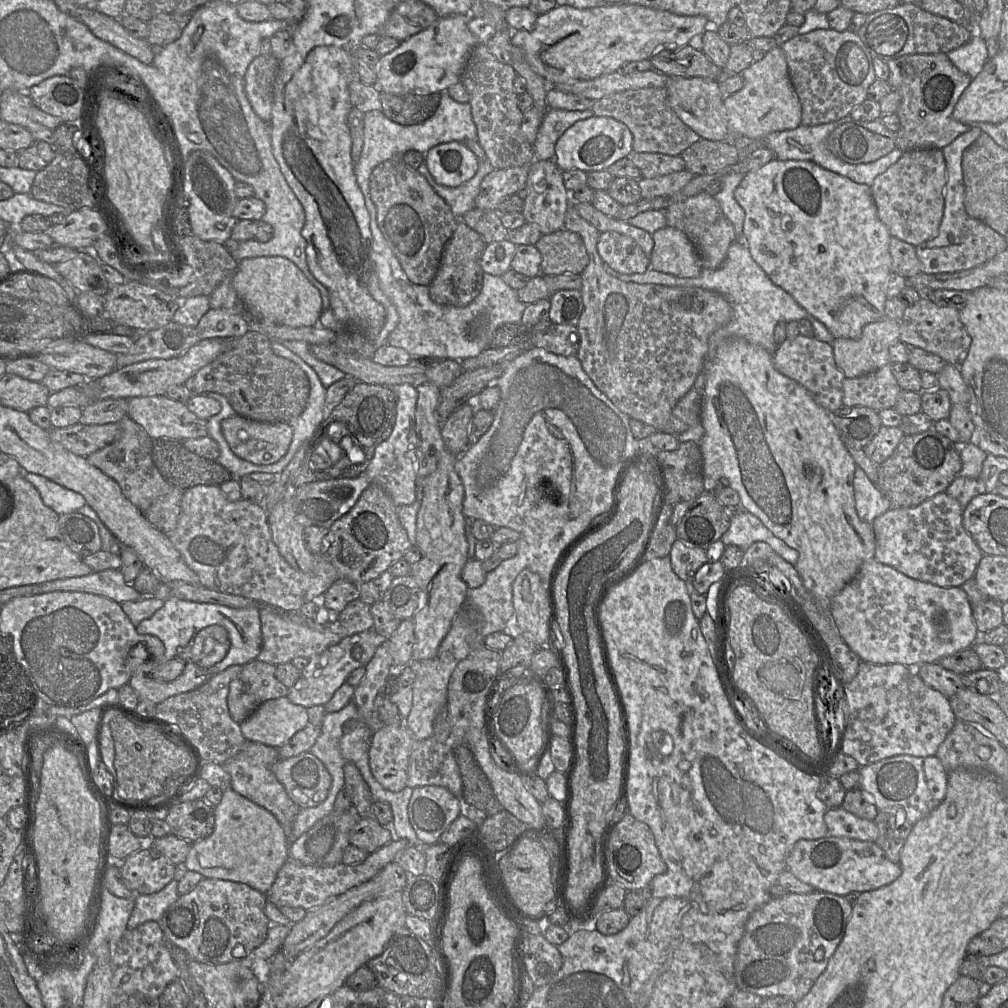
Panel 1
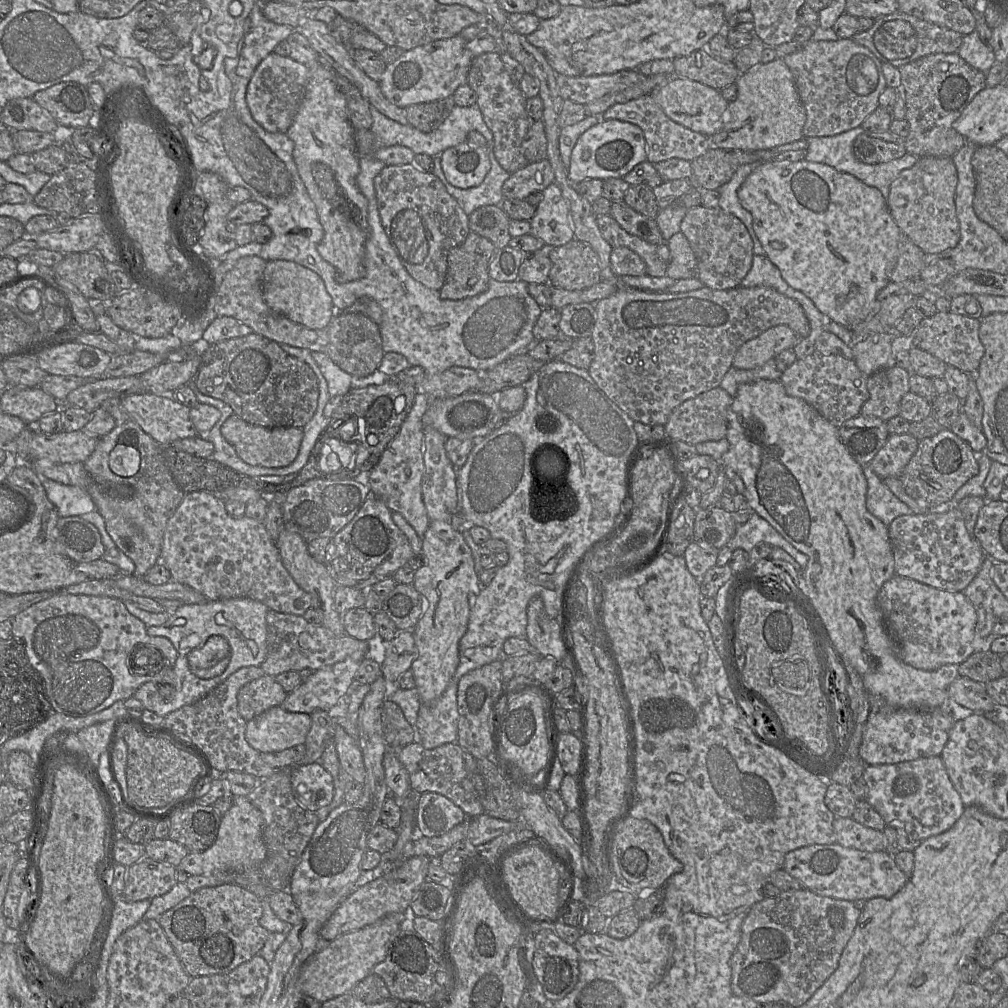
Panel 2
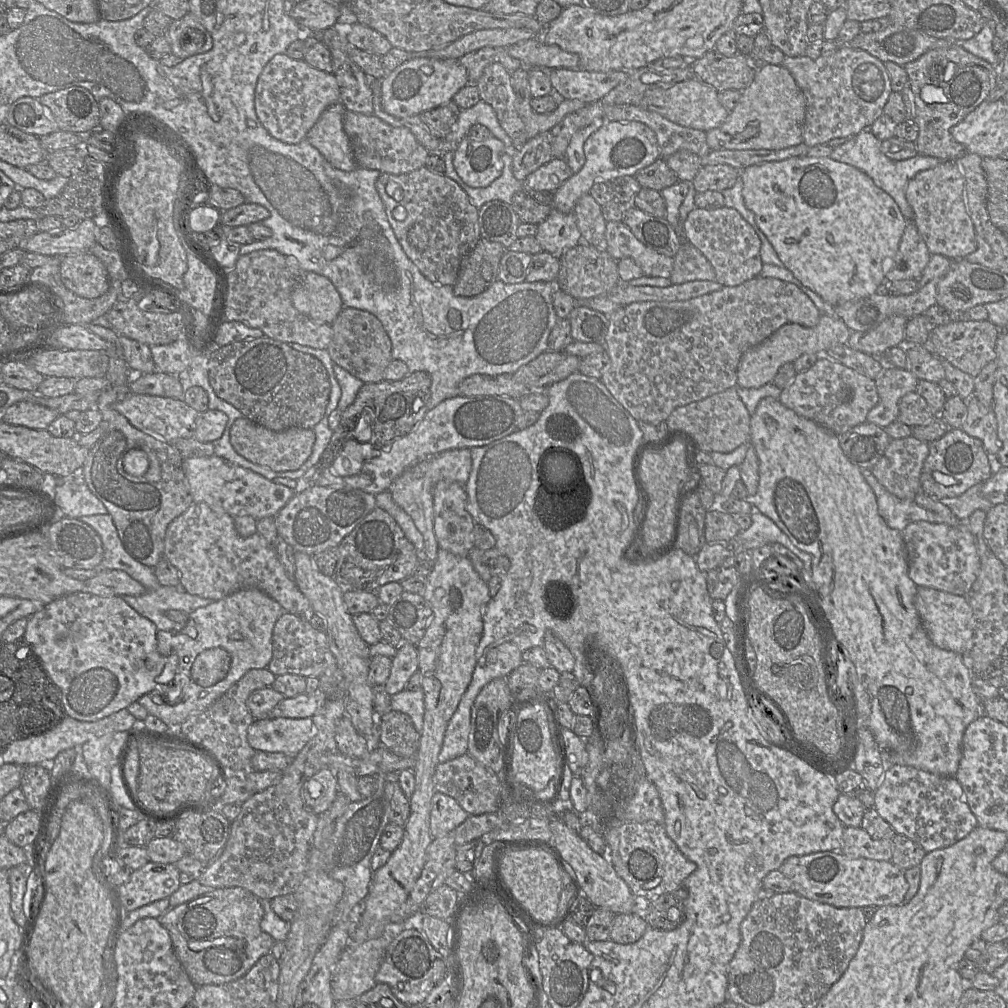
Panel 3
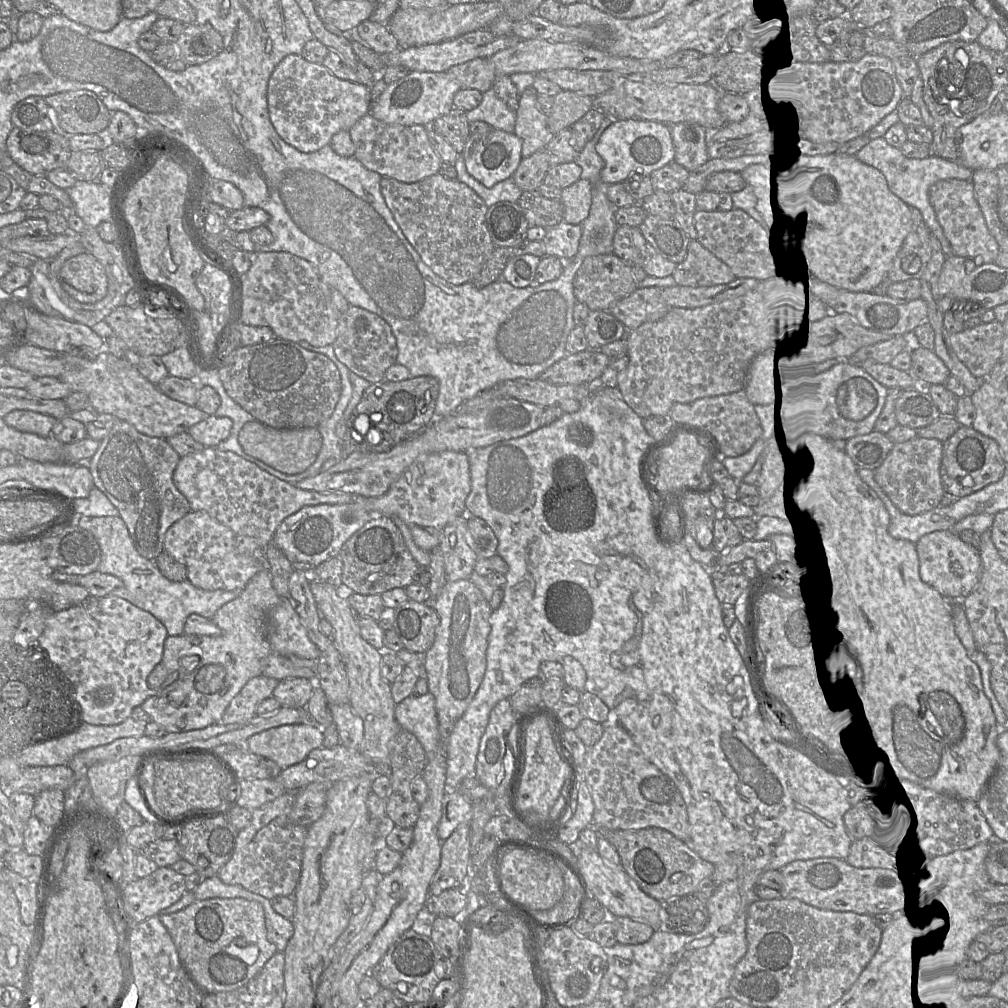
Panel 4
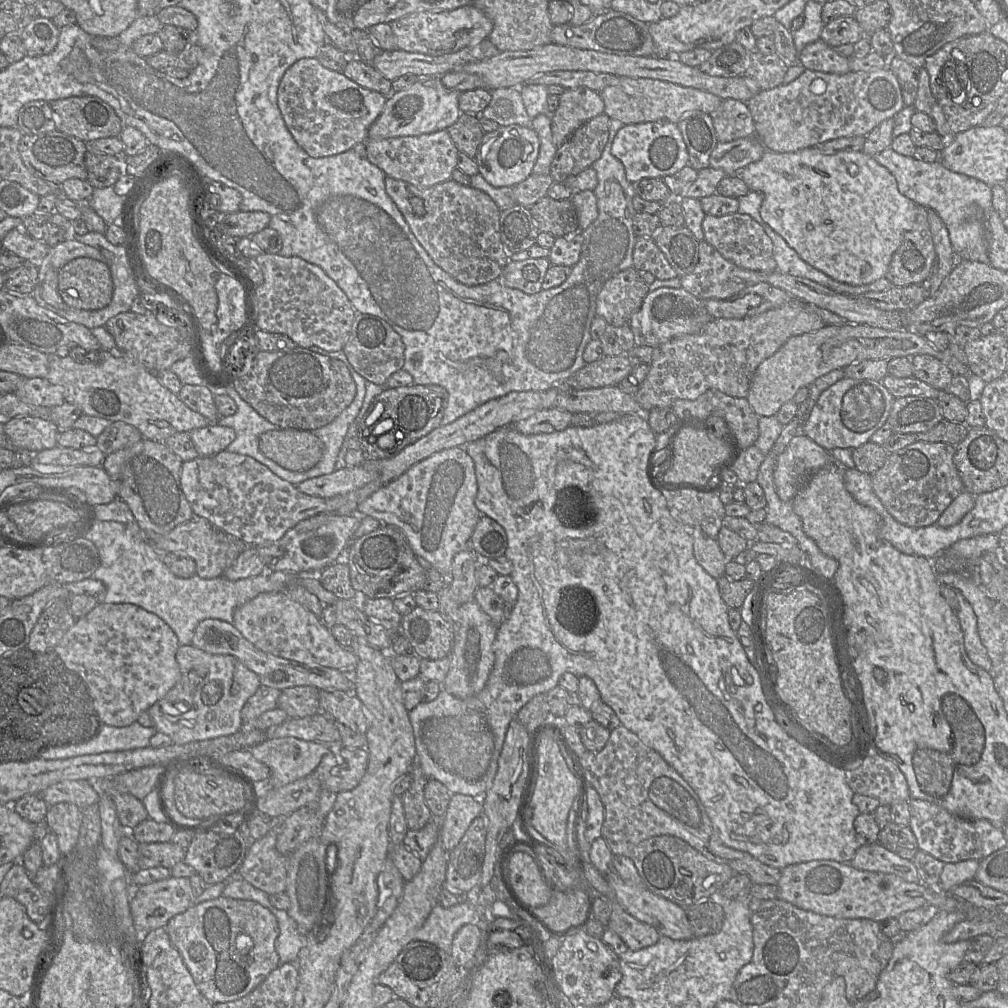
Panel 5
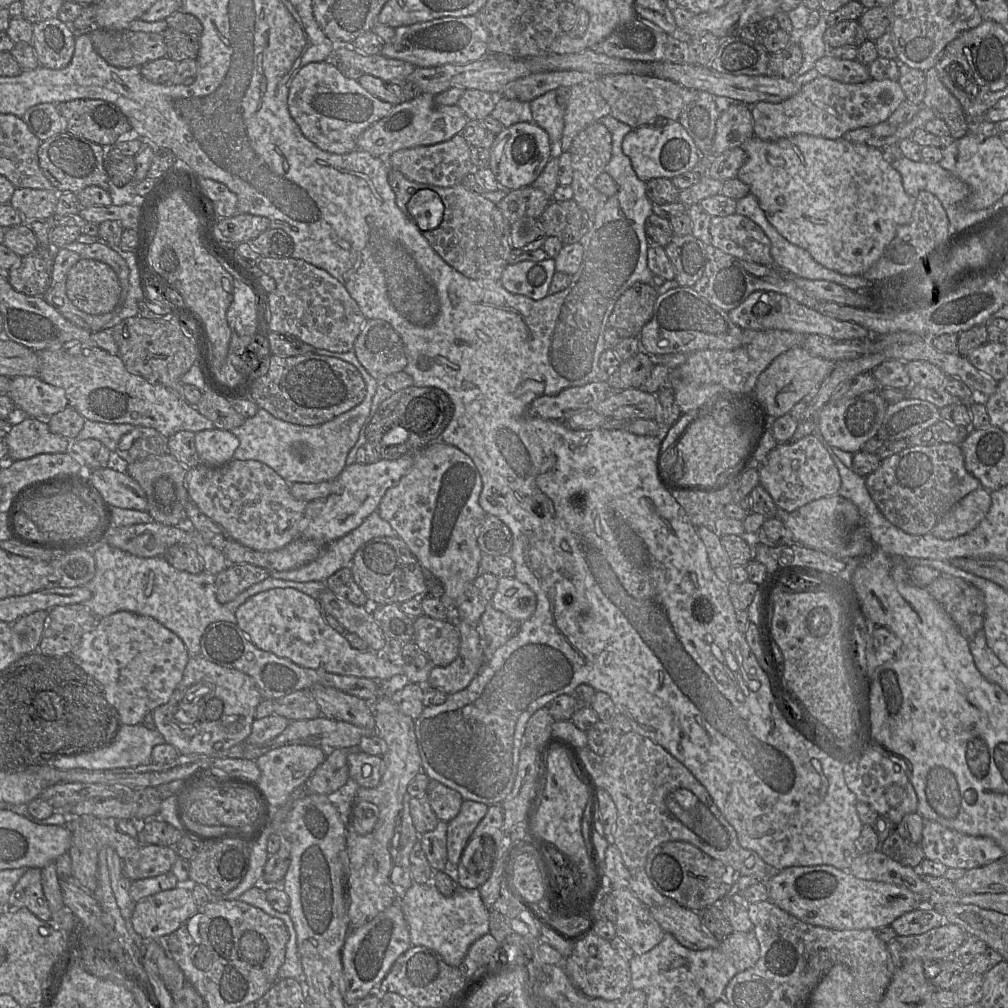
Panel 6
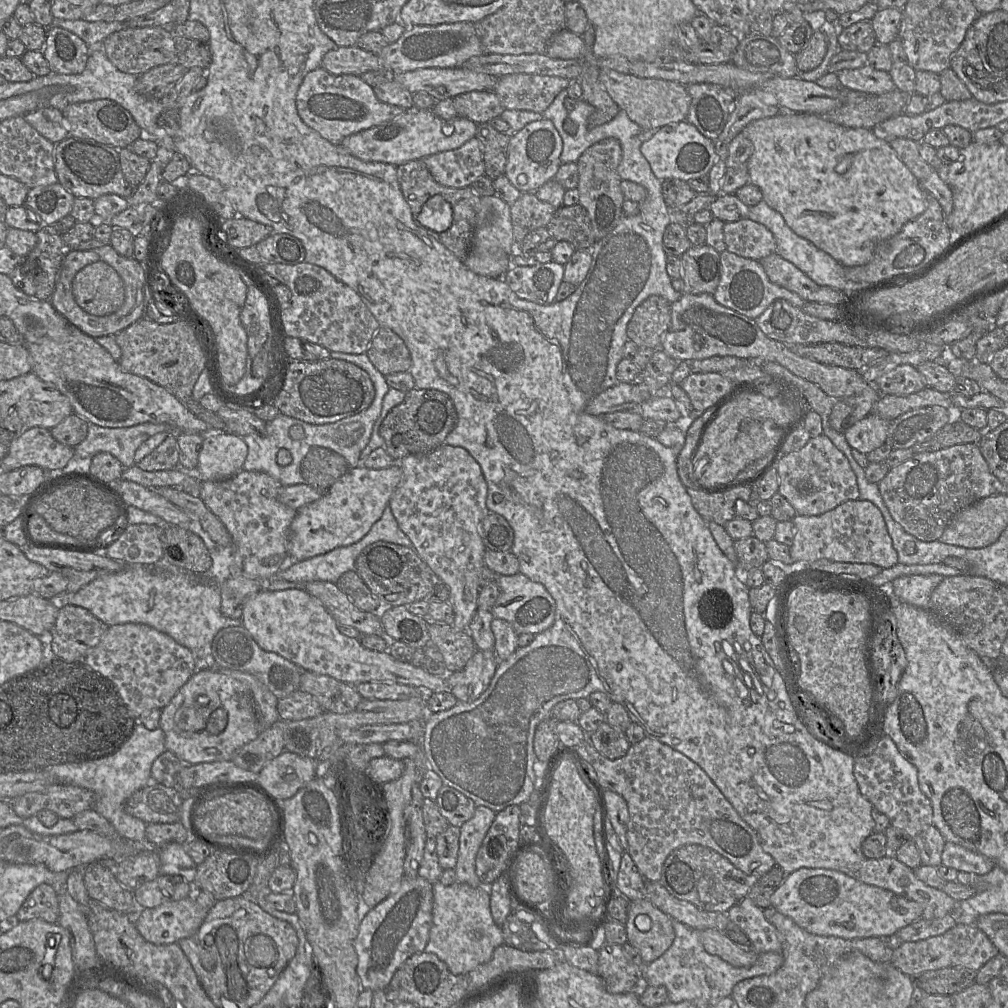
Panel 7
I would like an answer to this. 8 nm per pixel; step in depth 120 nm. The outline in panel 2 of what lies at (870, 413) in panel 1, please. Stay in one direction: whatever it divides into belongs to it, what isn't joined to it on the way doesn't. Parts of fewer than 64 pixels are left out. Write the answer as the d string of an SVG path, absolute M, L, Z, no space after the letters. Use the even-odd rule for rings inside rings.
M859 414L838 427L838 434L850 455L861 465L868 465L887 441L886 422Z

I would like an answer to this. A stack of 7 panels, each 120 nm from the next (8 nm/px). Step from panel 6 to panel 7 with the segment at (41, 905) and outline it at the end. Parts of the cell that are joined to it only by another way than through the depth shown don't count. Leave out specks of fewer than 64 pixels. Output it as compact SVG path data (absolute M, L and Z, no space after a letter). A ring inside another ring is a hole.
M46 883L38 885L26 898L16 914L17 921L42 919L57 923L59 918L58 894Z

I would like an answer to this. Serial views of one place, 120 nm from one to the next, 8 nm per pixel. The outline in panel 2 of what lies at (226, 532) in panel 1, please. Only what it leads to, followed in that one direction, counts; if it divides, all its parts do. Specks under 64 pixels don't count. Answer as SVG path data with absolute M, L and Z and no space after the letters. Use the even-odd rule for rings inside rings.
M201 490L185 494L182 502L180 503L174 514L170 517L170 519L167 522L162 541L160 561L163 562L169 569L172 580L192 587L196 591L203 594L208 599L208 601L245 597L257 600L265 604L270 610L274 610L276 612L281 612L281 613L295 614L298 616L303 616L304 613L307 611L307 609L311 607L312 604L311 595L306 591L304 591L294 581L293 577L284 567L279 551L275 545L275 541L271 539L264 523L259 522L246 515L242 517L232 517L226 511L225 503L221 499L219 499L213 492Z

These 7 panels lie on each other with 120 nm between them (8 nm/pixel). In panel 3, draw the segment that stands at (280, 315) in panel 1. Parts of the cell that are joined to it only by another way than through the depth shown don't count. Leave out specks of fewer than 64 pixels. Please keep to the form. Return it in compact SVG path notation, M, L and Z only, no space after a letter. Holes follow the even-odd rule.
M306 272L291 295L293 306L318 323L332 324L344 308L341 296L325 276Z

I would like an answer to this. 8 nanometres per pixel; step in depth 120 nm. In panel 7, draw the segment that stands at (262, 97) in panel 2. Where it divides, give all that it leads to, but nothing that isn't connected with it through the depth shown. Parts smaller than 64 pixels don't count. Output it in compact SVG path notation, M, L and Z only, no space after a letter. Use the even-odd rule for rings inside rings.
M322 67L304 77L296 94L296 109L308 127L334 145L340 145L347 136L390 121L406 110L380 101L374 88L359 76L334 75Z

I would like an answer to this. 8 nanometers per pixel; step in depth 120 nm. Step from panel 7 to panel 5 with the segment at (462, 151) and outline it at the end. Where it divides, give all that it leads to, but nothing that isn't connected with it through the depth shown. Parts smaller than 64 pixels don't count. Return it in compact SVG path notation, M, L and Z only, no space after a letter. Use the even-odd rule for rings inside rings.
M447 130L418 136L367 139L365 148L366 158L386 176L416 187L431 187L450 180L453 170L457 168L460 153Z

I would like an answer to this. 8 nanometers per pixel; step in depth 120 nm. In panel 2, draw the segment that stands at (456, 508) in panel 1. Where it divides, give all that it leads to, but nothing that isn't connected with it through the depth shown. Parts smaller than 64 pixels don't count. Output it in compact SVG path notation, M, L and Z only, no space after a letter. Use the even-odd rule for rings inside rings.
M430 521L422 538L425 563L414 573L413 586L427 600L427 608L413 629L417 657L410 670L425 704L435 702L447 689L459 665L459 642L467 630L470 609L482 590L470 548L462 532L445 521Z

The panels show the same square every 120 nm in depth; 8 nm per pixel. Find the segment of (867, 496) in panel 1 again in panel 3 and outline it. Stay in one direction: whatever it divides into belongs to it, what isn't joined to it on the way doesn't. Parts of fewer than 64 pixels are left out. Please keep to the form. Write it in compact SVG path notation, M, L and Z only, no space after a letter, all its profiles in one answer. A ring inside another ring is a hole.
M861 469L861 474L873 490L877 500L878 513L885 520L888 527L901 532L913 522L937 523L934 513L922 508L914 501L902 500L891 494L876 479L870 469Z

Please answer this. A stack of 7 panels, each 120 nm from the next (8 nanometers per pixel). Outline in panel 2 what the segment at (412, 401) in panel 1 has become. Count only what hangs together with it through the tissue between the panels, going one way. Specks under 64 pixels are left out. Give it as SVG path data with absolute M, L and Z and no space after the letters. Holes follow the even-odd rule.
M417 393L413 407L404 420L399 433L380 455L379 461L365 478L371 492L380 498L392 512L399 512L421 539L430 525L423 502L421 482L425 470L422 419L431 401L432 398L428 394Z

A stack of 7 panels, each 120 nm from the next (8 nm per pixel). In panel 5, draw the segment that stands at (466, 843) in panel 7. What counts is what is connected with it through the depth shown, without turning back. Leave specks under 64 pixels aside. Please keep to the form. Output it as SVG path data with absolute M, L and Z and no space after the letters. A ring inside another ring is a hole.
M463 794L451 796L447 811L440 821L443 848L450 852L460 842L471 823L482 814L479 798Z

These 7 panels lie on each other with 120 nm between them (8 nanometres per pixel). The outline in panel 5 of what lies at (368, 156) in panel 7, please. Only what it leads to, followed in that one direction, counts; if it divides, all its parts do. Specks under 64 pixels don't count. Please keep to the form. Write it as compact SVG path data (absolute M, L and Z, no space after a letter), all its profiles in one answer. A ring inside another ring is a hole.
M419 77L405 90L391 93L383 111L368 129L368 139L384 139L401 136L418 136L447 130L461 115L458 106L459 92L447 89L441 77Z

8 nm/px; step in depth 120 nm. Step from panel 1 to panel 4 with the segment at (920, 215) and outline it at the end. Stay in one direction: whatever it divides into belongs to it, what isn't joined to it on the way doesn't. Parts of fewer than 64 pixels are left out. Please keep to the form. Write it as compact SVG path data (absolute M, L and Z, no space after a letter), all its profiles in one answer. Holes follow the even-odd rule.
M940 180L930 187L929 201L944 236L950 243L953 255L972 259L976 264L994 263L999 253L999 245L987 228L983 213L975 198L972 181Z

